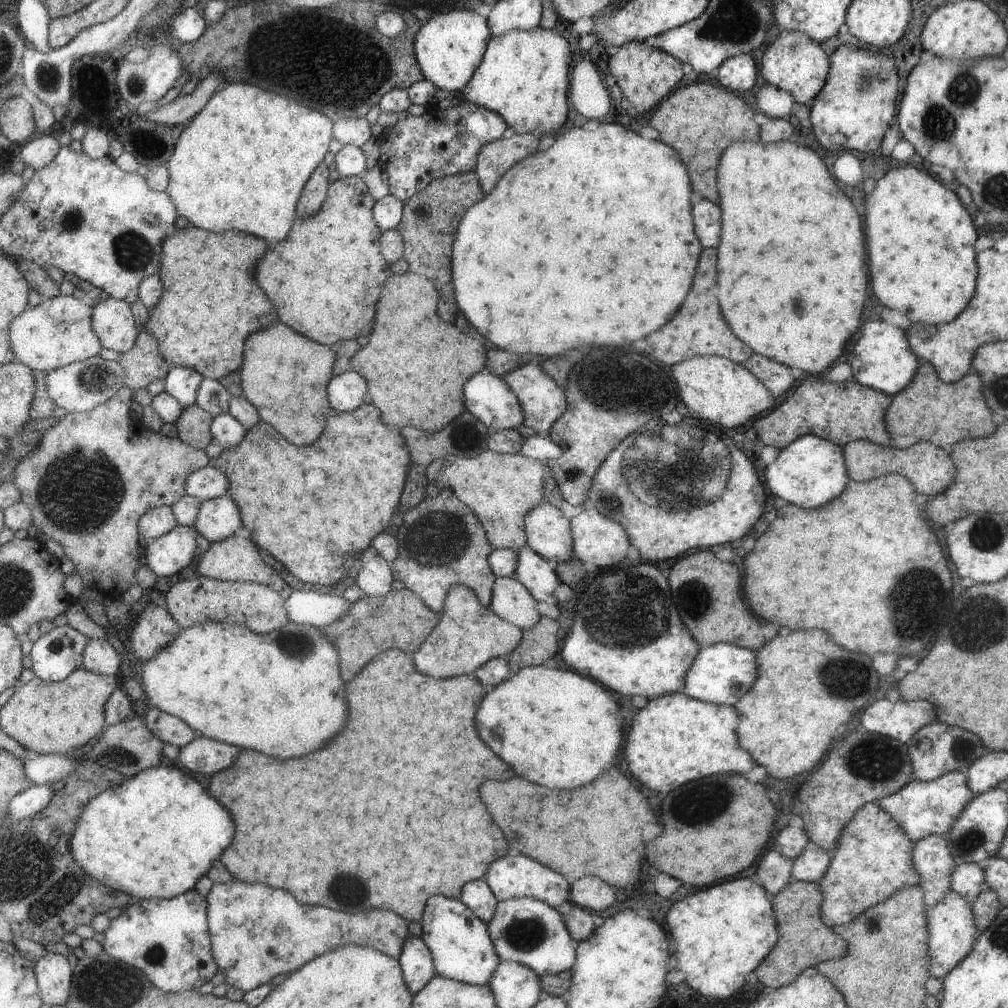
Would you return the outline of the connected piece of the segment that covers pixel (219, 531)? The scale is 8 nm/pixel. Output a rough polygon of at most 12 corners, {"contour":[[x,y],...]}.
{"contour":[[227,494],[202,501],[196,522],[212,543],[243,533],[241,510]]}

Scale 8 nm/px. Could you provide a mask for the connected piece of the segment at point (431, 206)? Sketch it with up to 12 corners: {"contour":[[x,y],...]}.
{"contour":[[471,171],[406,201],[411,272],[457,302],[452,258],[465,213],[486,196]]}

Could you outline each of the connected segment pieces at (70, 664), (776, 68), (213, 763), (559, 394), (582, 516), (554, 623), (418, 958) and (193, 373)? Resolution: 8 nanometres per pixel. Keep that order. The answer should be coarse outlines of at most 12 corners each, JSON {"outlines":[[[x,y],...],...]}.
{"outlines":[[[68,624],[45,632],[30,651],[45,681],[69,679],[89,640]],[[803,33],[774,34],[763,82],[809,104],[824,86],[829,56]],[[205,736],[180,749],[175,762],[210,774],[235,764],[239,748]],[[536,360],[507,373],[524,425],[546,435],[567,393]],[[586,507],[572,521],[572,554],[599,570],[622,560],[624,528]],[[542,616],[508,657],[513,675],[553,658],[561,620]],[[422,936],[405,941],[399,960],[414,995],[437,975]],[[179,365],[165,376],[165,392],[185,408],[198,401],[204,376]]]}

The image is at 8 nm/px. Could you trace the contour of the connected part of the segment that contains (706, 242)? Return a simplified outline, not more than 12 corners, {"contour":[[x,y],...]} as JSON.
{"contour":[[692,198],[695,234],[703,248],[719,244],[719,204]]}

